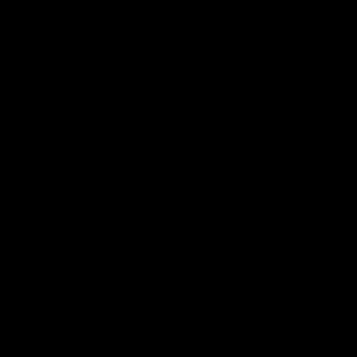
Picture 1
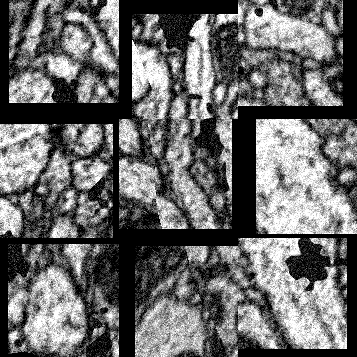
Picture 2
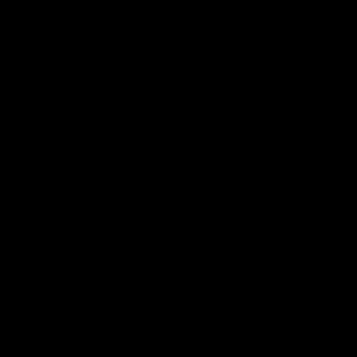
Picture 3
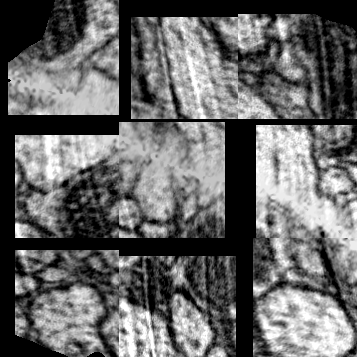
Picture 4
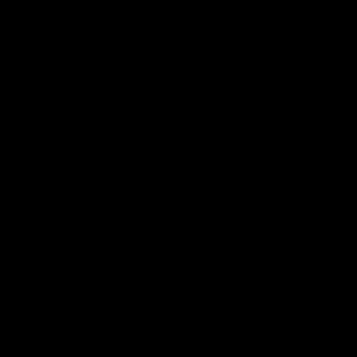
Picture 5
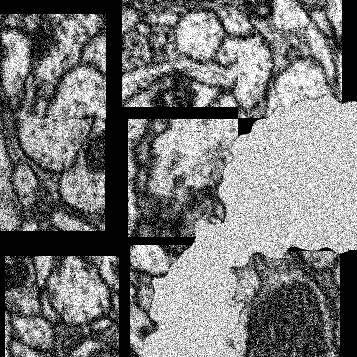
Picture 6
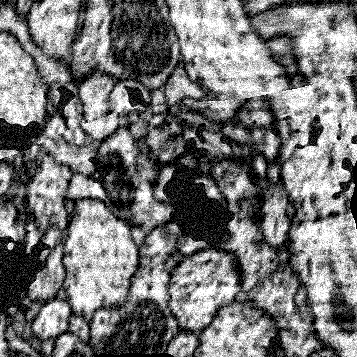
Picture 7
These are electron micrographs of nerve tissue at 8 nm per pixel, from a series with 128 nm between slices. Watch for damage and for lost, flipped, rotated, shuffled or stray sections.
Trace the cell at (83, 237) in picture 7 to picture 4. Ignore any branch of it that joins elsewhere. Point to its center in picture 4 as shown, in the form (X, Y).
(51, 158)

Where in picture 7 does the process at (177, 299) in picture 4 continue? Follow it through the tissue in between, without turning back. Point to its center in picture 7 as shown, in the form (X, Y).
(52, 19)

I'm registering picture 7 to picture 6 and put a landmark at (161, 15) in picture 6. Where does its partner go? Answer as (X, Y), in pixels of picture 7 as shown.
(164, 96)

